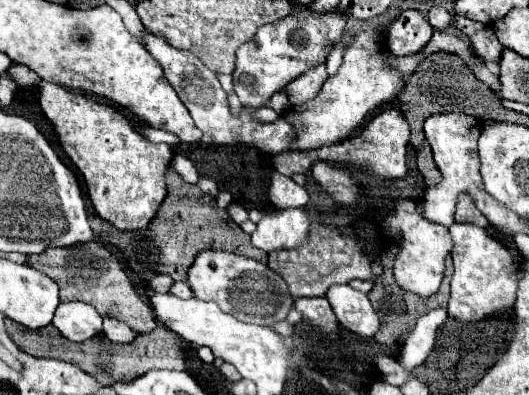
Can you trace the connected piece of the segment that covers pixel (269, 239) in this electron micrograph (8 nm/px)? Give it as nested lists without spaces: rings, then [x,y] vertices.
[[[280,208],[264,214],[252,232],[252,244],[264,252],[292,250],[308,240],[310,214],[306,208]]]

